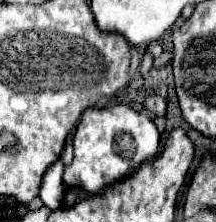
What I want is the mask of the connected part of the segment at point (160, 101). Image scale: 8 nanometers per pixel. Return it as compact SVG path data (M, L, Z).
M147 93L147 95L143 97L143 103L145 103L147 111L151 111L153 115L159 115L159 117L165 115L167 101L165 101L161 95L157 95L157 93Z

